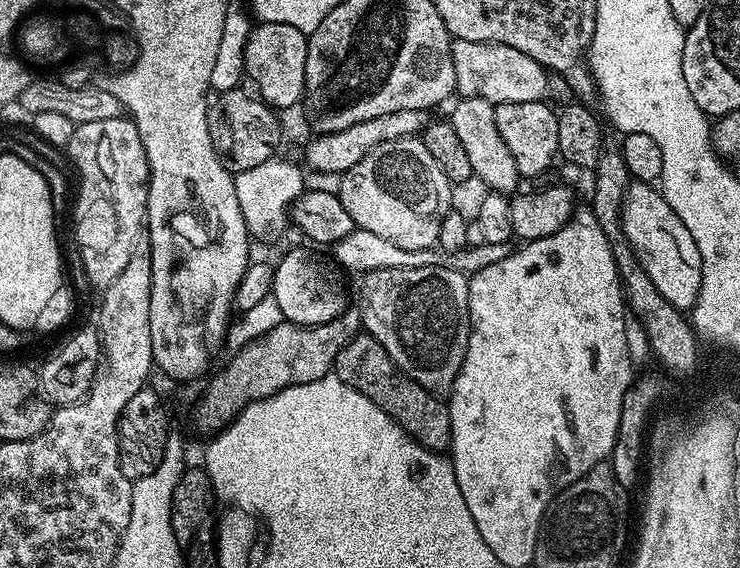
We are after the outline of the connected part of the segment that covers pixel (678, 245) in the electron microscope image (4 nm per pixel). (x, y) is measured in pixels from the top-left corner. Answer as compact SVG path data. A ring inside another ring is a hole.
M632 182L624 202L622 236L634 250L638 262L650 274L650 282L658 286L658 294L670 302L670 306L690 310L695 306L702 286L702 258L690 230L682 226L682 218L666 202L666 198L651 183Z

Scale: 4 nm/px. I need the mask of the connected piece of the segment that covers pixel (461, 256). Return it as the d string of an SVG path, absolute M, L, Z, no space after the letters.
M356 229L332 246L335 260L344 268L359 274L367 274L380 269L418 269L423 266L442 266L443 269L458 270L460 273L471 276L486 266L500 262L508 253L507 245L502 243L486 243L464 246L462 250L444 252L433 246L422 250L405 250L394 246L392 242L381 238L369 231Z

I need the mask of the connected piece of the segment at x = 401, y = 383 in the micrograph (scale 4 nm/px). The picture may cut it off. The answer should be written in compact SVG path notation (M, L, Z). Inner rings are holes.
M355 336L338 354L334 375L346 382L346 386L358 390L358 394L370 398L374 406L381 408L401 430L407 432L423 448L440 454L451 445L452 423L447 403L437 393L428 392L418 386L418 382L404 375L373 336Z

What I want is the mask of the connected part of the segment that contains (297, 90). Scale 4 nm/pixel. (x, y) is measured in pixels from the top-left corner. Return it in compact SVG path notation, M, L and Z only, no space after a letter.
M270 22L257 23L253 27L244 51L244 70L247 79L252 79L251 87L269 108L281 110L292 108L295 104L297 107L303 101L307 53L308 36L302 30L294 30L294 26Z

